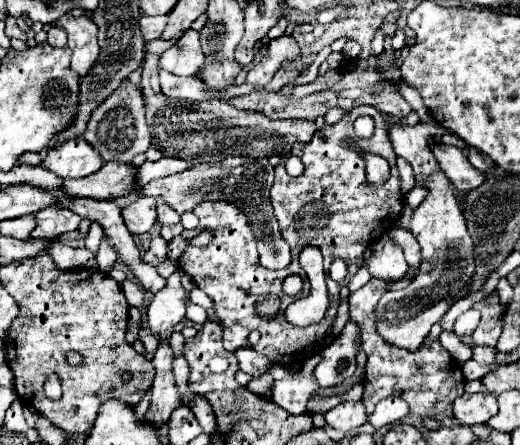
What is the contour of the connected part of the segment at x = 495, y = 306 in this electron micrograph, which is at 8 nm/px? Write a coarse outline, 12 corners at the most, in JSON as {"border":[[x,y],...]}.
{"border":[[478,303],[482,321],[472,333],[474,345],[497,345],[504,307]]}

